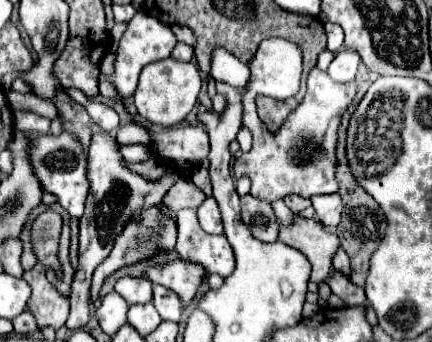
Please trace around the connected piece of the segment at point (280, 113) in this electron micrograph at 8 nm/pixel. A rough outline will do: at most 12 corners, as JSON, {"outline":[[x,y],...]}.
{"outline":[[303,90],[289,100],[259,96],[257,112],[273,132],[303,100]]}

